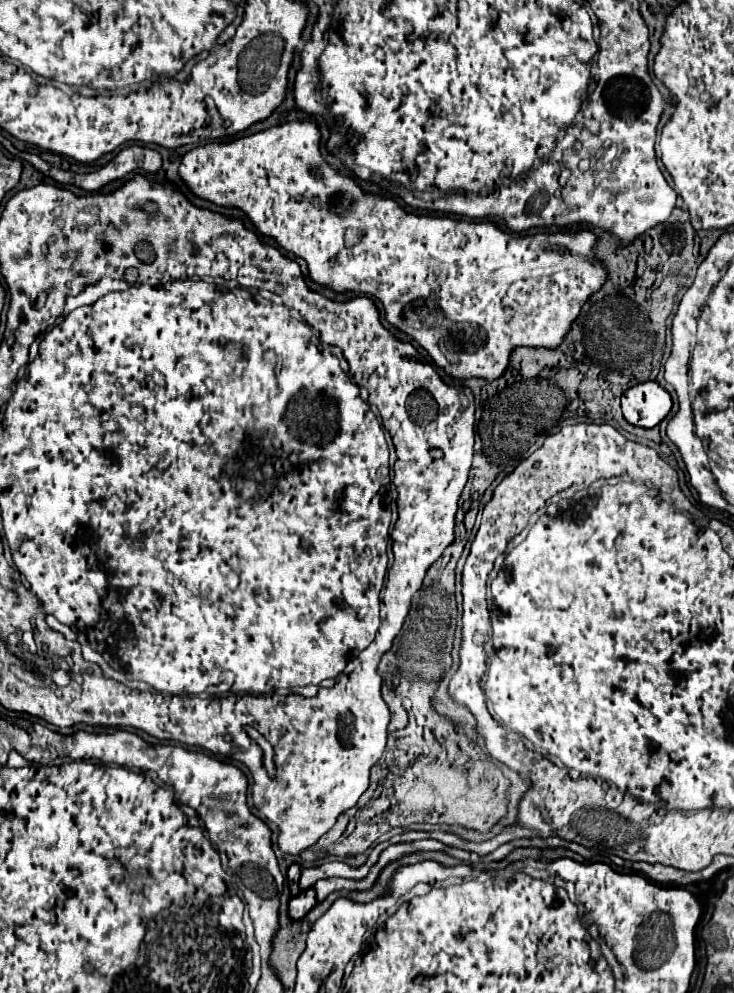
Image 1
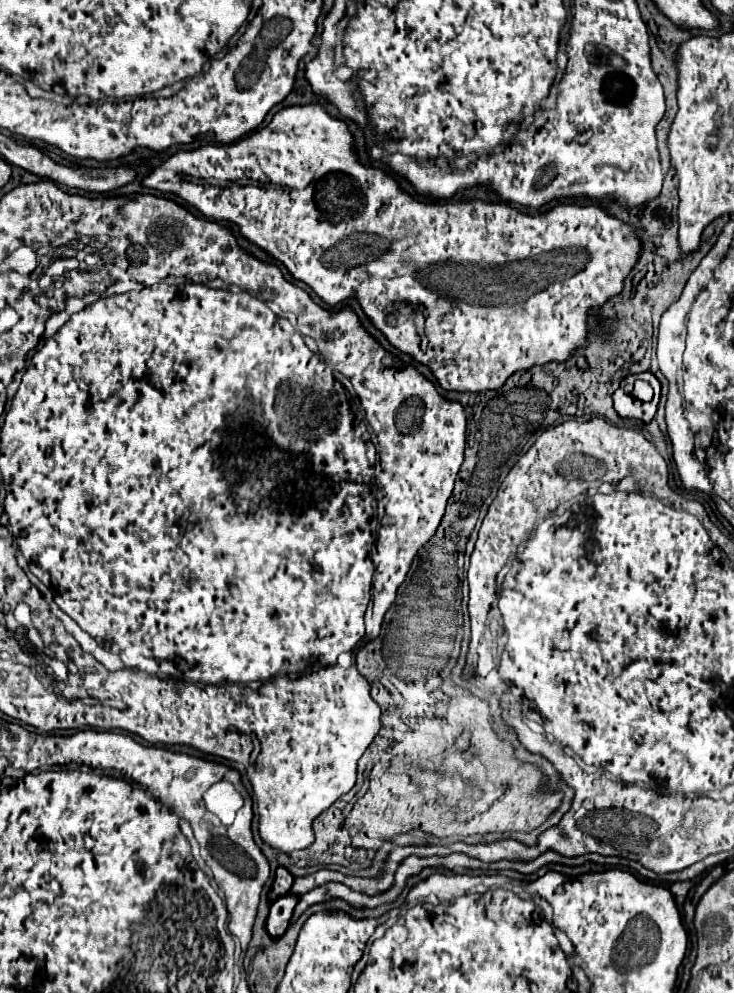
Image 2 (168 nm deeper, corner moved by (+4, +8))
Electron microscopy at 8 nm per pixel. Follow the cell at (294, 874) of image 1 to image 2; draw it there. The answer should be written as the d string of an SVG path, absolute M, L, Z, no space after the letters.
M278 867L274 883L272 883L272 889L268 893L268 899L274 901L274 899L278 899L282 895L288 895L288 891L292 887L292 881L294 881L294 877L288 873L288 869L286 867Z

